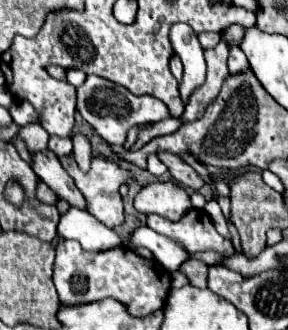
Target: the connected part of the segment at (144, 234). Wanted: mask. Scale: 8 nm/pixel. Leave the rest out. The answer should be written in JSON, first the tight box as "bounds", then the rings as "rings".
{"bounds":[132,226,190,272],"rings":[[[148,226],[136,228],[132,232],[132,244],[148,248],[154,254],[154,260],[158,264],[162,264],[168,272],[176,272],[190,258],[188,250],[180,242],[160,236],[154,230],[150,230]]]}

